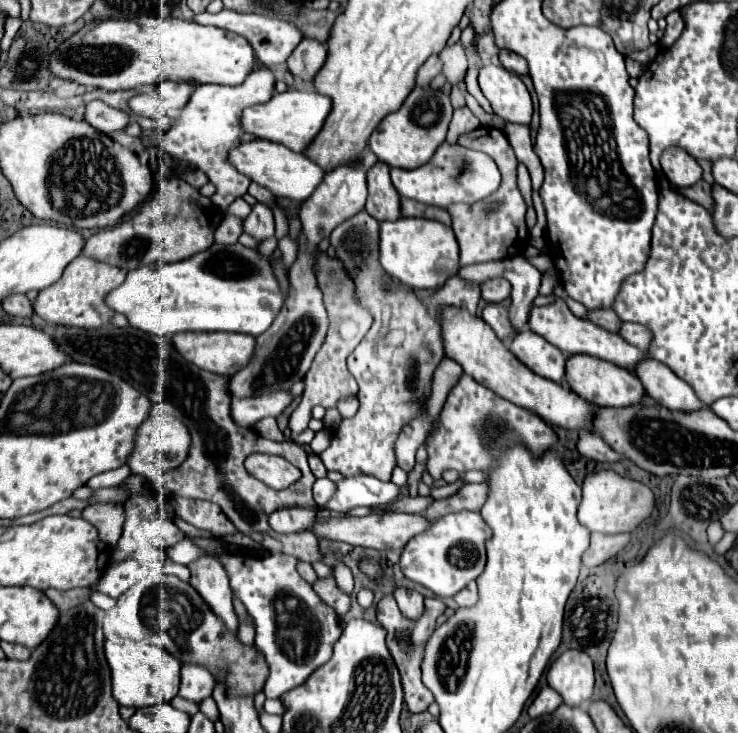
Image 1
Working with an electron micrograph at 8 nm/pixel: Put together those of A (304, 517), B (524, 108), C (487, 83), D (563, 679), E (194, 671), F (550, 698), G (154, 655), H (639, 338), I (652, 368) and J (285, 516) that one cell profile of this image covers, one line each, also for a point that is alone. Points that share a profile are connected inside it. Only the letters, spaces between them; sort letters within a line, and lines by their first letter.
A J
B C
D
E
F
G
H
I

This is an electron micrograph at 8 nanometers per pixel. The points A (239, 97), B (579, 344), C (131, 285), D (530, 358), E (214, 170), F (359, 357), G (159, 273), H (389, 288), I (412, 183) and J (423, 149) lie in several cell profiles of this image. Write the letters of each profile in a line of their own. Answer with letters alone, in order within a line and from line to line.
A E
B
C G
D
F H
I
J

